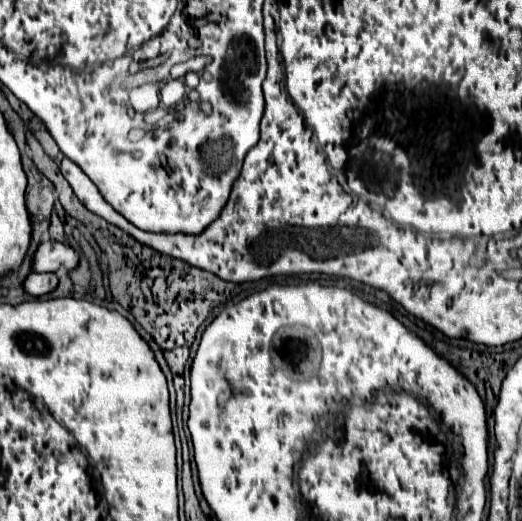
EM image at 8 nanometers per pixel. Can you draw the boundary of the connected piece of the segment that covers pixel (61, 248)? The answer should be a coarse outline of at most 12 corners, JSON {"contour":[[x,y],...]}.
{"contour":[[42,240],[32,272],[72,270],[78,254],[56,240]]}

